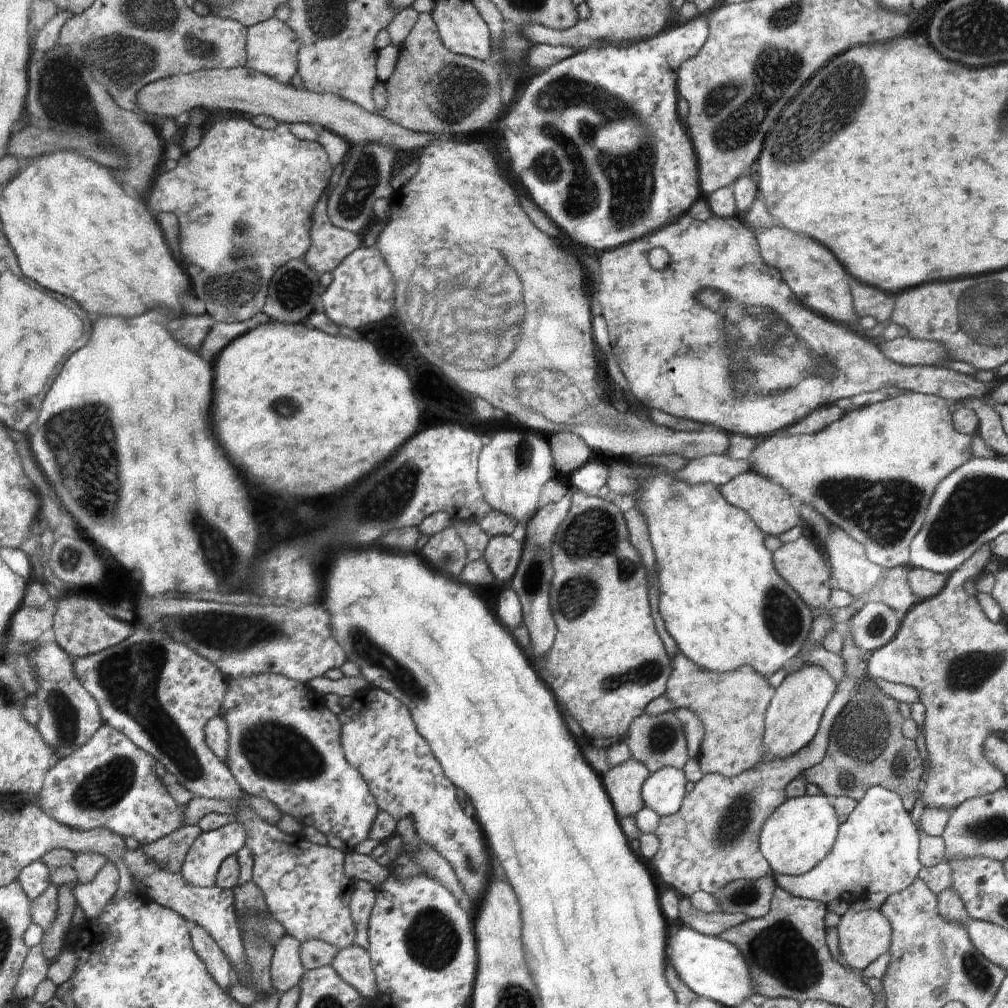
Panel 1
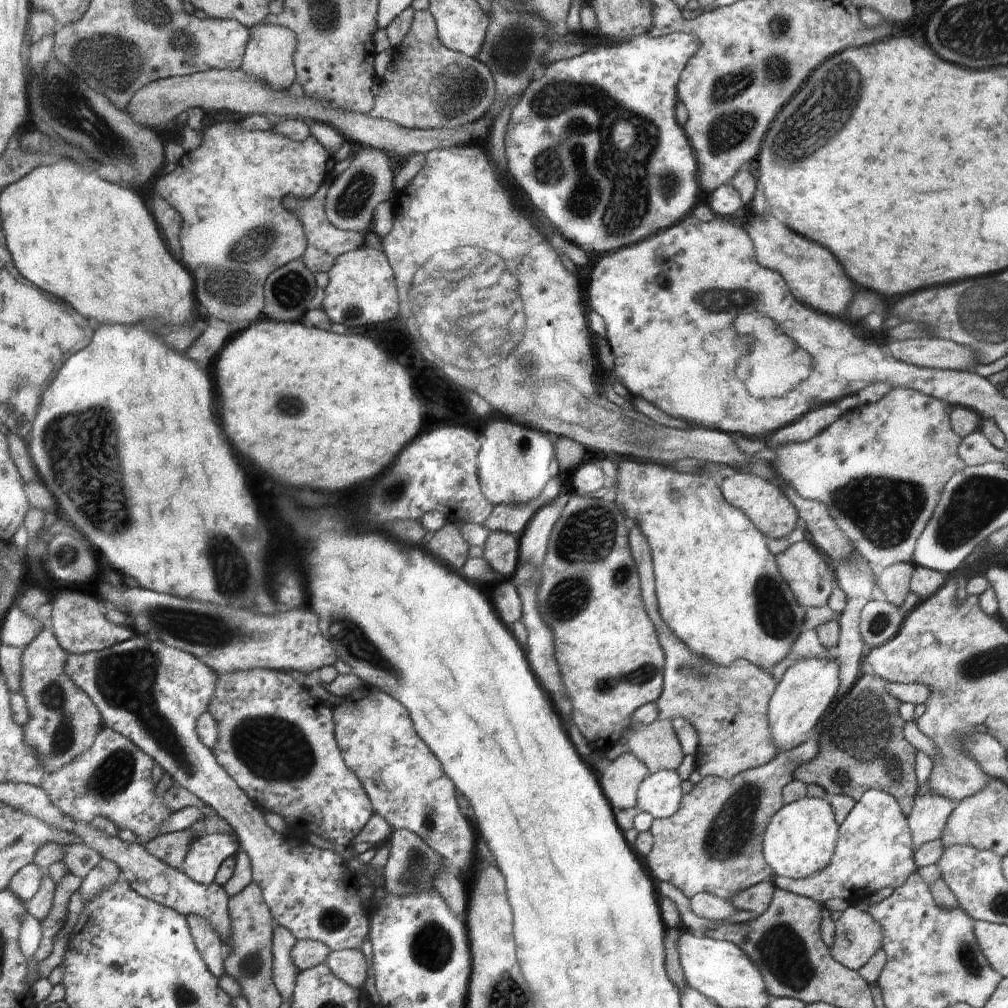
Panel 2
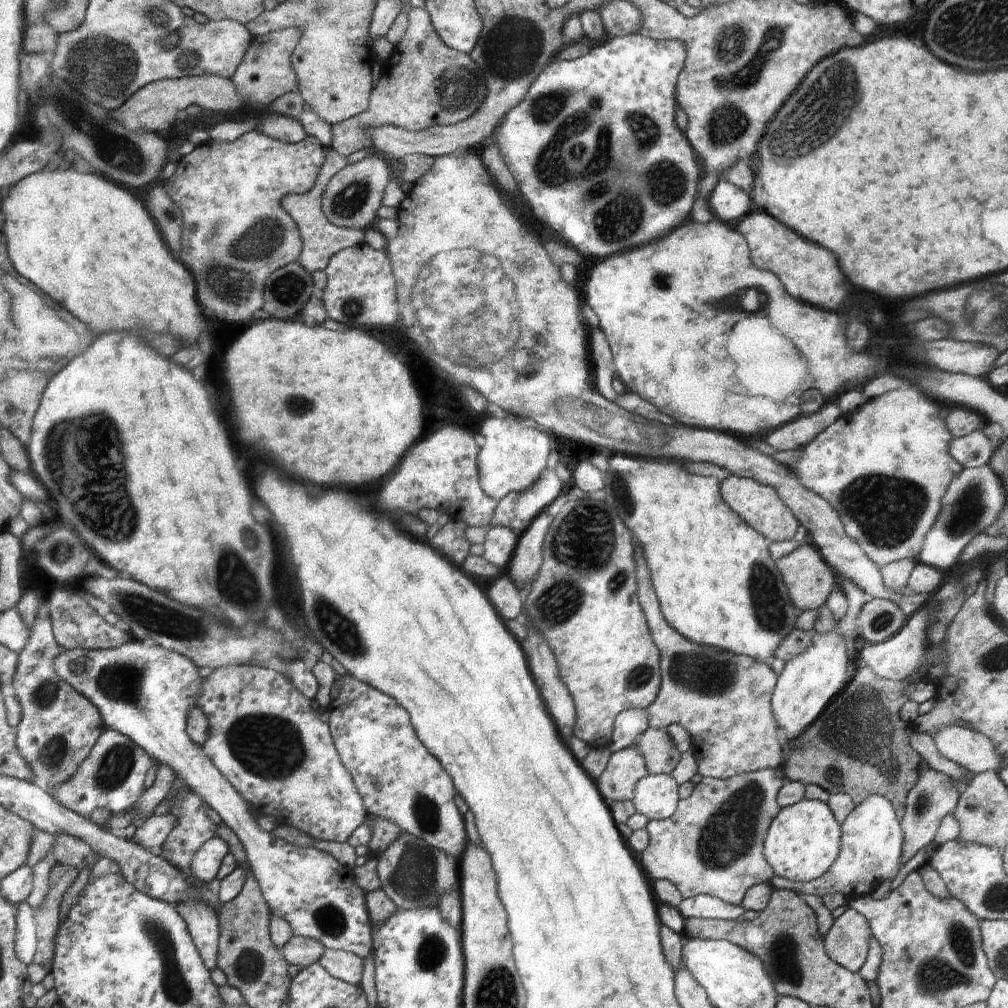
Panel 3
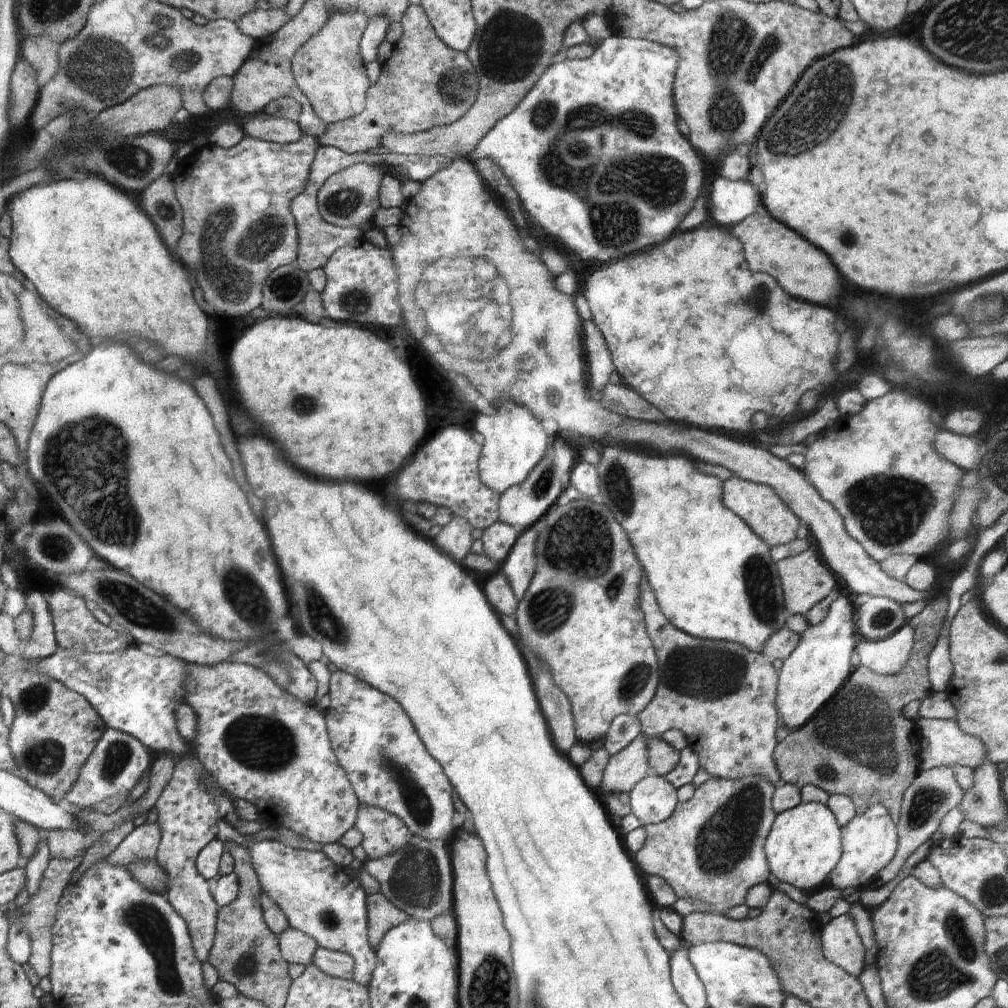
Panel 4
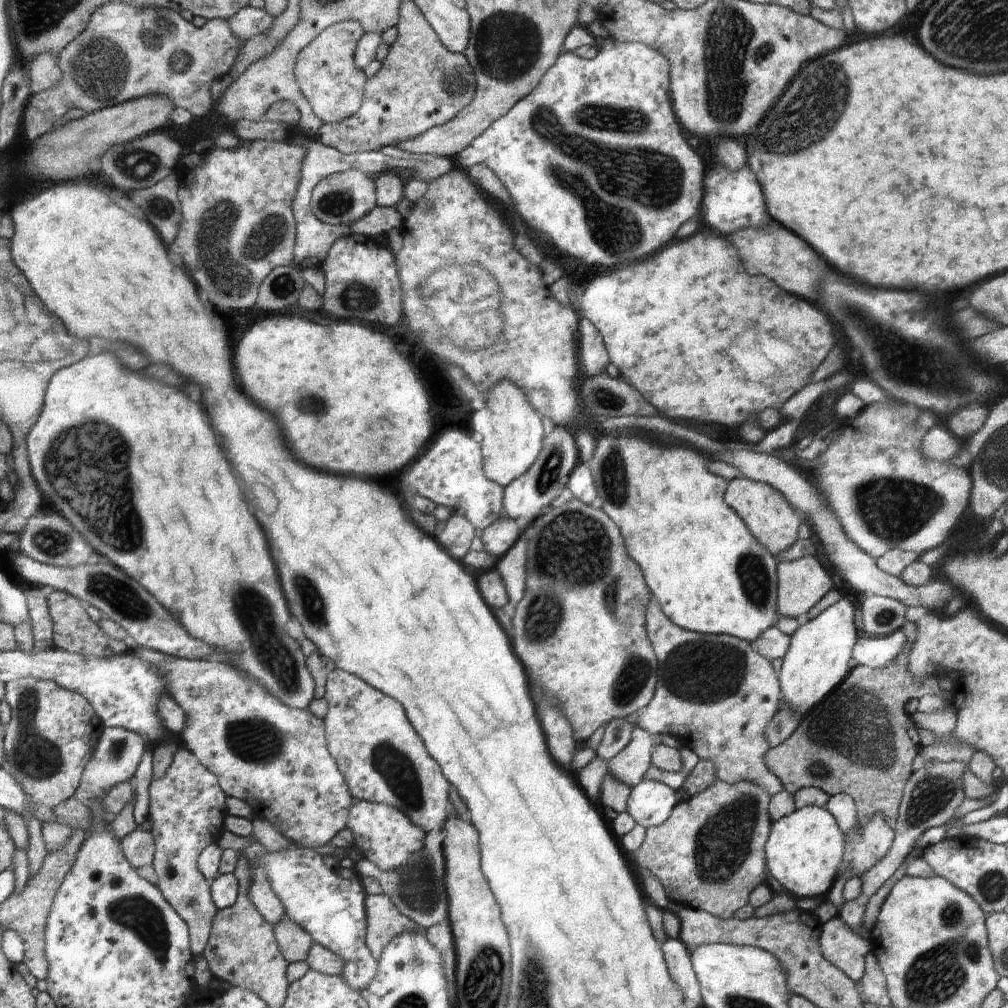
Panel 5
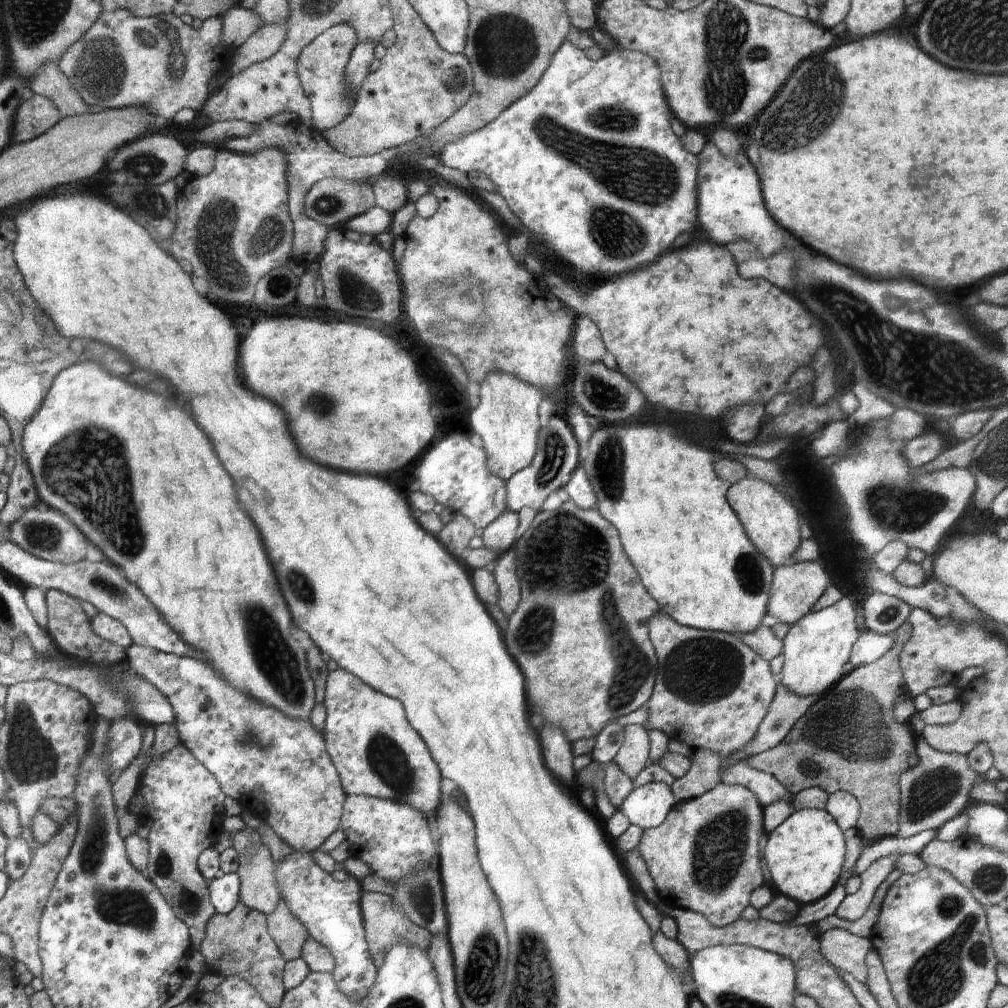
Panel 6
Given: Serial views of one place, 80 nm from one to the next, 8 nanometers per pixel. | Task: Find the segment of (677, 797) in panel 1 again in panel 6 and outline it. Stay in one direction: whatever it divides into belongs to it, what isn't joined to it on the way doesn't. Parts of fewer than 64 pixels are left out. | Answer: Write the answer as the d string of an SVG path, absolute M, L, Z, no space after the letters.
M651 781L632 789L619 809L626 815L630 824L646 830L664 823L674 806L676 798L671 786Z

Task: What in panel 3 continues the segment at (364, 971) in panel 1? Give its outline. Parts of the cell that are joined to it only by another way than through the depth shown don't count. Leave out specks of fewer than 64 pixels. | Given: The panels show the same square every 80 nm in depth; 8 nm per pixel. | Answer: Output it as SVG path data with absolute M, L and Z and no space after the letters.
M325 949L324 954L318 959L330 974L347 983L358 985L362 978L363 962L356 953L338 949Z

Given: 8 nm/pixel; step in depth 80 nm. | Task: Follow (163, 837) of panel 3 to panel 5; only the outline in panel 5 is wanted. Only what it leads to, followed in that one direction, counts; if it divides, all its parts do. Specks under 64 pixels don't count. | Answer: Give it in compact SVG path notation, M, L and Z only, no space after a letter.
M137 828L121 841L128 860L135 867L142 868L142 866L152 866L154 864L157 842L151 831L146 832Z

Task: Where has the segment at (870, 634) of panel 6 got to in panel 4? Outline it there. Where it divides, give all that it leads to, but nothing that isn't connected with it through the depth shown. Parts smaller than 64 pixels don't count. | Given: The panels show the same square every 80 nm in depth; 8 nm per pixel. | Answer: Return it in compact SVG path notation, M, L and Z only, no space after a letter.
M908 622L888 639L871 641L862 639L856 654L860 664L883 675L897 673L912 656L913 628Z

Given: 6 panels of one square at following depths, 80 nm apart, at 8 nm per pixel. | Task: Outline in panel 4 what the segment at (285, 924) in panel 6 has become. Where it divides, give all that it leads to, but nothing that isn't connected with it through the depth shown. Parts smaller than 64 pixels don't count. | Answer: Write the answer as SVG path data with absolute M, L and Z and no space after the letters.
M288 925L281 935L278 935L281 955L289 964L310 964L319 944L307 934Z

